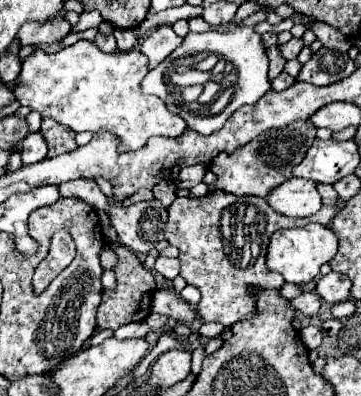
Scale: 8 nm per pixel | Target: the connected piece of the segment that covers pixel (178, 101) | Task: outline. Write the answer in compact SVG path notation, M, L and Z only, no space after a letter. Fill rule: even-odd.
M236 26L232 30L226 32L202 32L202 34L192 34L188 32L184 36L184 42L180 44L180 48L176 48L158 68L150 70L146 74L146 78L142 80L142 94L152 94L158 96L166 102L166 108L172 114L178 114L180 118L186 120L188 128L198 132L198 134L212 134L216 130L220 130L224 126L224 122L244 104L254 104L260 100L260 96L264 92L270 90L270 80L268 80L268 56L266 56L266 46L262 42L262 36L250 28L250 26ZM198 52L212 52L218 54L226 60L226 68L238 68L238 72L222 72L218 74L212 82L208 82L204 86L204 92L198 96L198 100L194 102L186 102L182 98L182 90L170 80L170 72L166 72L166 68L170 68L170 60L178 60L184 56L192 56Z

